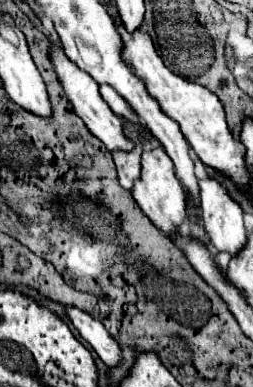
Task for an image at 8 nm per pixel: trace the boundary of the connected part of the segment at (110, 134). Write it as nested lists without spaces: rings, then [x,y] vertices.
[[[52,47],[52,53],[50,53],[50,59],[52,59],[52,65],[54,69],[58,71],[58,77],[60,77],[60,83],[76,111],[76,115],[86,123],[88,131],[98,137],[108,151],[132,151],[134,149],[134,143],[124,135],[124,123],[122,119],[118,119],[110,107],[106,105],[106,101],[102,99],[102,95],[98,93],[98,83],[94,79],[90,79],[90,75],[86,75],[84,71],[78,71],[78,67],[74,67],[74,63],[70,63],[70,59],[66,59],[62,55],[62,49],[58,47]]]

